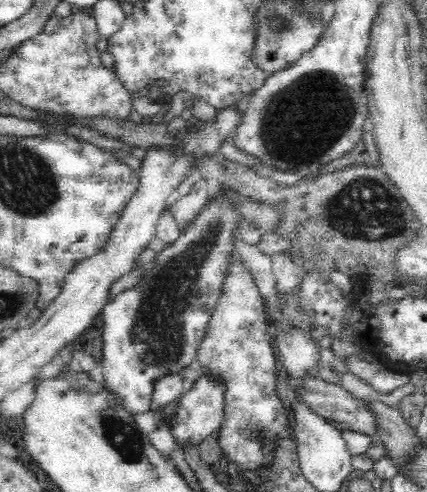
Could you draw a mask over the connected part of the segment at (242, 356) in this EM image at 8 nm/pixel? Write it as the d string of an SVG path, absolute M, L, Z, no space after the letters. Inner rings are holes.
M238 247L230 254L228 266L224 270L222 286L218 303L212 312L204 338L197 350L196 359L202 370L202 375L218 381L224 387L224 414L218 430L216 441L223 455L224 467L246 470L266 474L275 461L276 452L280 450L279 442L282 439L293 439L292 422L288 421L288 414L276 394L276 360L270 340L273 333L268 323L265 311L265 302L260 289L256 286L252 271L241 259Z

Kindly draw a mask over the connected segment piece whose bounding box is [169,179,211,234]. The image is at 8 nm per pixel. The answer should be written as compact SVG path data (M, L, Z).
M197 179L191 192L170 206L169 214L174 217L181 234L186 234L186 230L194 224L193 222L202 214L202 210L206 210L206 206L210 204L211 199L207 194L207 186L207 182Z

